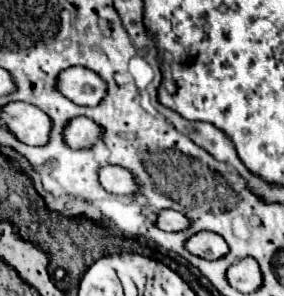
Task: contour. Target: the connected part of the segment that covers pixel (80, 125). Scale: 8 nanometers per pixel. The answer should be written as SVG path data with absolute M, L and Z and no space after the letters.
M72 118L66 124L66 130L62 132L66 146L78 150L78 148L90 148L102 138L102 128L94 124L90 118Z

